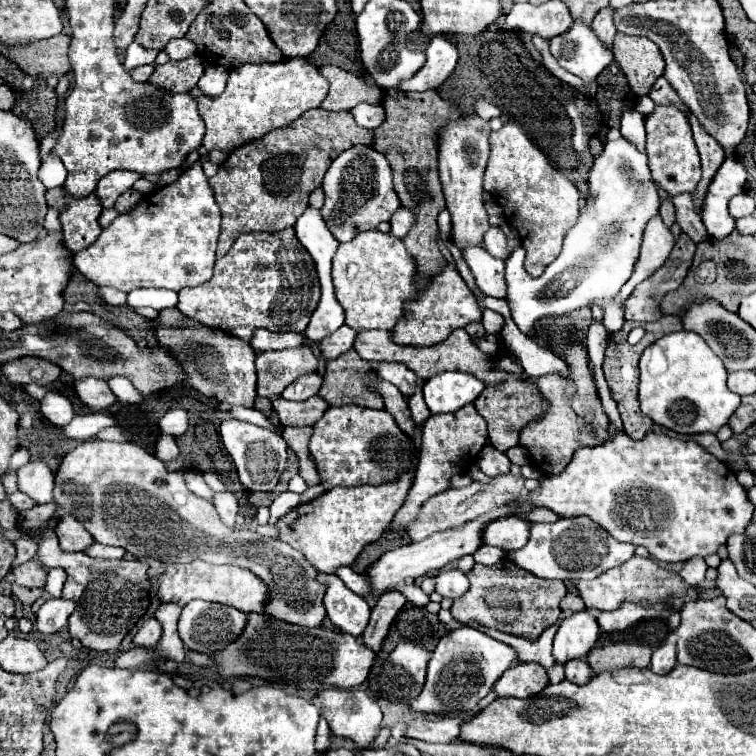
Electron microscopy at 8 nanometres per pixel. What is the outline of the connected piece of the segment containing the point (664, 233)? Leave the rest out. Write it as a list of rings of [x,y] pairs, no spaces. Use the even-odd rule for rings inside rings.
[[[658,215],[646,227],[640,261],[636,263],[636,271],[634,271],[632,279],[622,287],[616,302],[624,302],[638,283],[648,279],[654,271],[658,271],[664,265],[664,261],[668,259],[672,247],[674,247],[674,237],[672,237],[670,229],[666,229],[666,225],[662,223],[662,217]]]

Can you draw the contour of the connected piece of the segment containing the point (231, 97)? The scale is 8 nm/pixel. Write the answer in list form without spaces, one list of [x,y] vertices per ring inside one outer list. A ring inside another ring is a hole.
[[[292,57],[278,63],[248,63],[230,71],[228,85],[222,95],[208,97],[198,87],[190,95],[198,101],[198,113],[206,123],[204,147],[232,153],[234,149],[260,139],[276,127],[286,127],[304,111],[320,107],[328,95],[328,79],[320,75],[318,67],[304,57]]]

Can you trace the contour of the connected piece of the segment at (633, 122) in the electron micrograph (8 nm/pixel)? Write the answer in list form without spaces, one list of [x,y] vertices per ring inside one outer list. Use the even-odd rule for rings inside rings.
[[[634,109],[622,113],[622,135],[634,143],[638,149],[646,149],[646,131],[644,131],[644,115]]]

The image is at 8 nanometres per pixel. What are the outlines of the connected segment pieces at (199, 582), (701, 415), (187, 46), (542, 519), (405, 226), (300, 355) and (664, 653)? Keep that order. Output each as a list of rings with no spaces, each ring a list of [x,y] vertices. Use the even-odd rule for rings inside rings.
[[[194,559],[192,563],[166,565],[166,571],[158,579],[158,597],[162,603],[176,601],[186,605],[192,599],[202,599],[202,601],[230,605],[244,613],[264,613],[264,605],[270,599],[270,589],[266,587],[266,583],[262,583],[262,579],[258,579],[248,569],[242,569],[236,565],[212,565],[212,563]]]
[[[676,331],[648,345],[638,366],[640,409],[654,423],[680,435],[718,433],[740,405],[740,397],[726,387],[724,363],[692,331]]]
[[[182,37],[182,39],[172,39],[164,51],[170,55],[170,59],[184,59],[184,57],[192,57],[196,53],[196,47],[192,41]]]
[[[532,509],[526,515],[526,519],[530,519],[532,523],[550,523],[550,521],[556,521],[558,515],[552,513],[552,511],[548,511],[548,509]]]
[[[398,207],[398,211],[390,219],[390,233],[394,233],[398,239],[404,239],[408,231],[414,225],[414,213],[408,207]]]
[[[294,347],[282,351],[266,351],[256,357],[258,395],[276,399],[300,375],[314,373],[318,359],[310,347]]]
[[[664,643],[652,653],[652,663],[650,669],[658,675],[666,675],[676,667],[676,645],[674,643]]]

